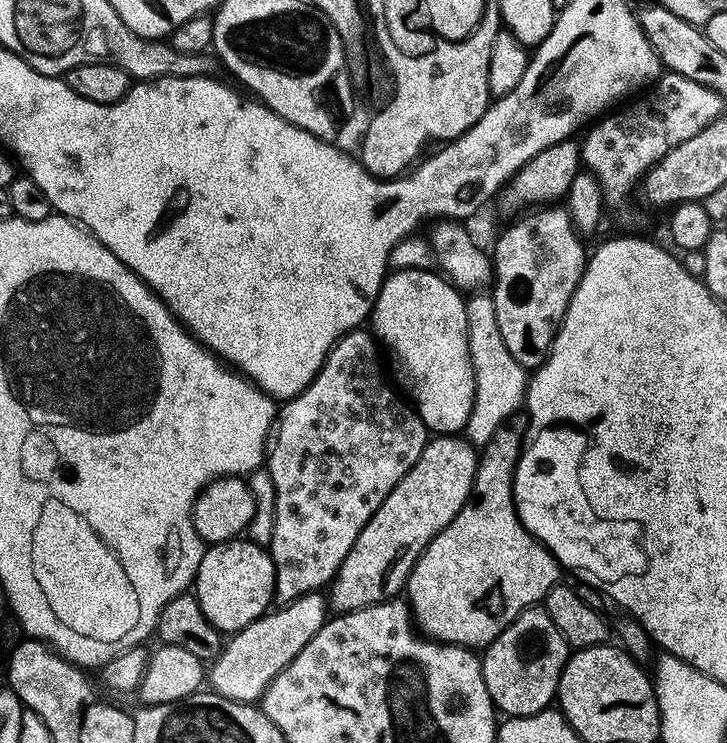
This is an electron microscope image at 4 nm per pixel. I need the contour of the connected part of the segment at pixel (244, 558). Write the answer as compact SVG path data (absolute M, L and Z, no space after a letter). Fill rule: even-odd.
M247 538L227 540L224 544L211 545L205 551L202 562L196 571L194 595L202 606L202 614L216 627L221 634L235 634L269 611L276 594L276 567L272 561L272 553L267 547L253 544Z

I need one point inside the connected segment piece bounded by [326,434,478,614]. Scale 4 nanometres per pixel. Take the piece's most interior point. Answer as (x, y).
(434, 490)

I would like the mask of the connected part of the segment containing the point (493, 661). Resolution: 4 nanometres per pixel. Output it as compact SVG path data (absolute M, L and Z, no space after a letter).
M543 607L527 608L494 642L483 649L480 669L492 704L505 717L533 716L545 711L558 696L560 677L570 649L558 626L550 622Z

